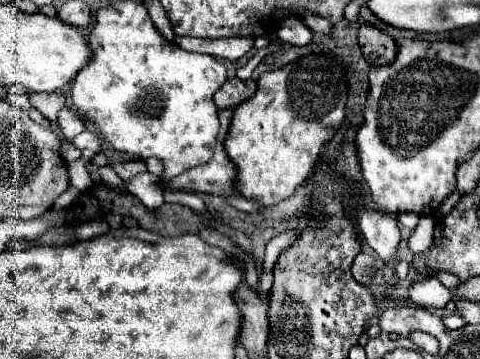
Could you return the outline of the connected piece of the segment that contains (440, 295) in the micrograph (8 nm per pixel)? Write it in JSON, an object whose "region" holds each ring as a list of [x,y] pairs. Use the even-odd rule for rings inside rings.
{"region":[[[427,277],[425,281],[419,281],[409,289],[409,301],[439,309],[451,301],[451,291],[437,277]]]}

